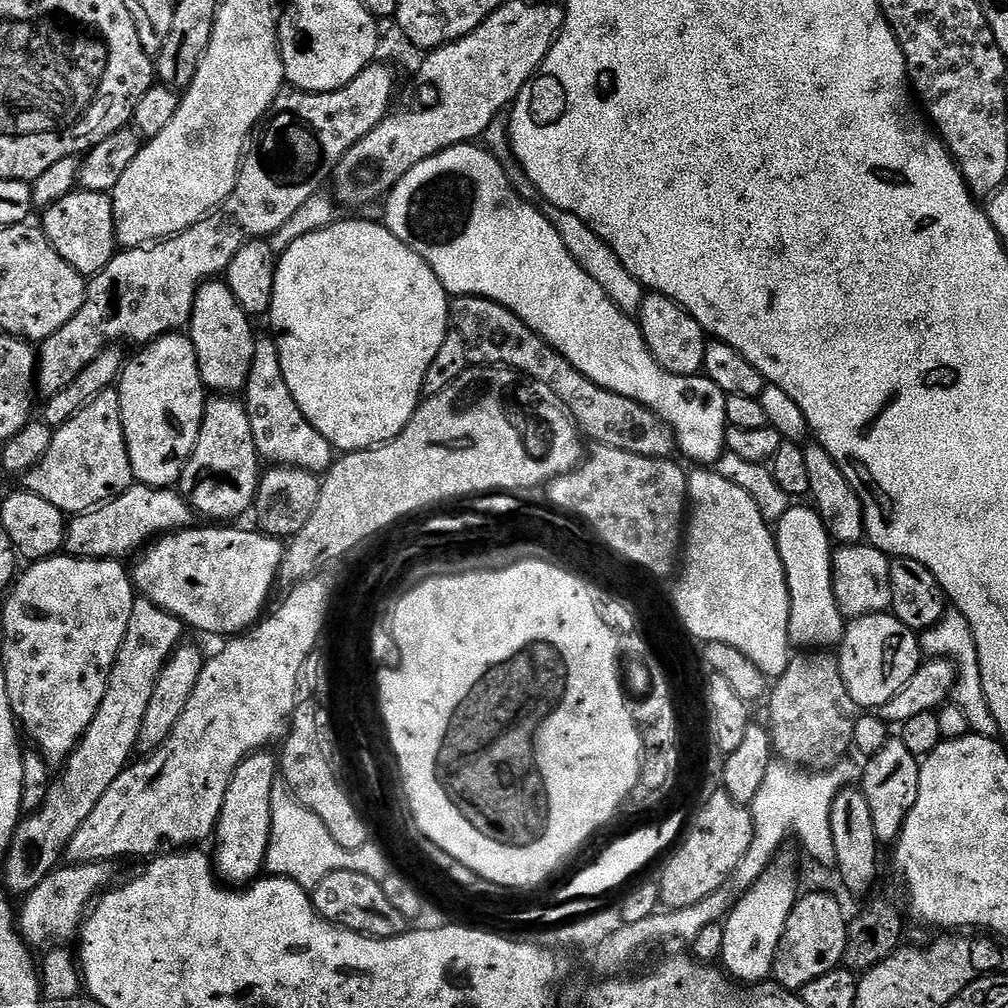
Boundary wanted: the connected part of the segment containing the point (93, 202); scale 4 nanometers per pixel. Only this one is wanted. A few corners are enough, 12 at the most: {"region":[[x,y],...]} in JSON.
{"region":[[73,190],[43,209],[44,237],[96,276],[118,251],[112,197]]}

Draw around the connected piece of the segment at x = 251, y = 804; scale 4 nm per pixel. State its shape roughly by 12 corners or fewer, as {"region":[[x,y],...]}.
{"region":[[261,750],[234,770],[214,833],[228,886],[264,872],[278,760]]}

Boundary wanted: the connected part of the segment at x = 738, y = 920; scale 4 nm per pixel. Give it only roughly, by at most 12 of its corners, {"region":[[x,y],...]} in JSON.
{"region":[[777,855],[723,921],[720,960],[737,982],[771,977],[796,868]]}

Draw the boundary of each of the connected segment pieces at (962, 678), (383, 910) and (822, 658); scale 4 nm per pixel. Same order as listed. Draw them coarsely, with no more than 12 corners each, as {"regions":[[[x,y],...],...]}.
{"regions":[[[945,611],[922,633],[925,657],[948,660],[950,700],[977,736],[995,737],[970,622]],[[331,872],[311,889],[316,913],[385,940],[410,922],[383,883]],[[804,650],[771,685],[773,753],[836,767],[858,709],[831,651]]]}

